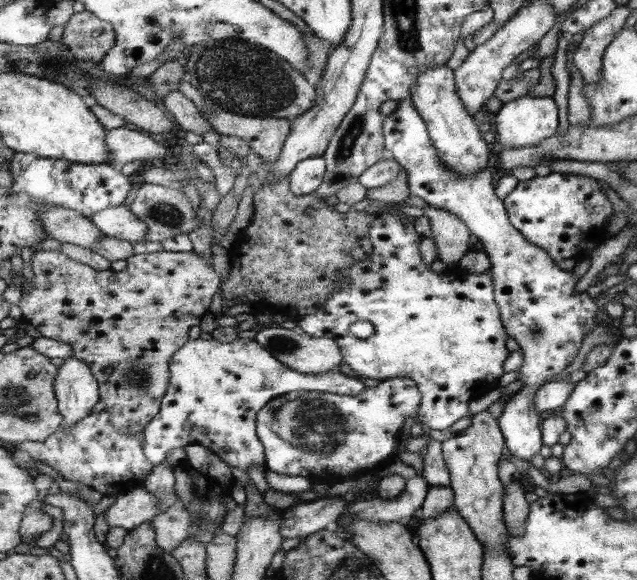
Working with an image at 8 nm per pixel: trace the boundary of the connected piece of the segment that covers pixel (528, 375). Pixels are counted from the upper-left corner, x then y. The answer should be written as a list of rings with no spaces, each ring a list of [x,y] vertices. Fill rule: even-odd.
[[[410,99],[397,100],[396,110],[383,118],[383,137],[387,154],[394,159],[405,170],[409,192],[413,196],[422,198],[427,206],[442,208],[456,214],[460,220],[468,226],[470,233],[478,238],[484,248],[484,254],[488,256],[491,264],[490,276],[493,277],[493,296],[496,298],[498,308],[501,311],[501,319],[505,323],[506,335],[518,343],[524,362],[518,369],[517,379],[522,381],[522,386],[511,396],[509,402],[504,405],[502,415],[497,418],[501,431],[504,433],[507,450],[518,458],[529,460],[536,452],[540,453],[542,448],[542,412],[536,408],[533,402],[534,395],[539,391],[539,387],[552,380],[554,374],[564,372],[572,360],[576,357],[581,343],[588,336],[594,327],[609,326],[606,320],[609,319],[604,312],[603,320],[597,320],[598,301],[586,293],[586,291],[576,293],[576,283],[579,279],[574,276],[574,272],[566,272],[557,265],[557,262],[542,248],[530,244],[522,233],[518,232],[510,222],[509,210],[506,210],[505,201],[500,200],[495,194],[495,187],[492,184],[492,173],[482,171],[480,175],[466,178],[457,175],[445,167],[438,156],[437,148],[433,139],[429,135],[428,125],[421,113],[414,108]]]

